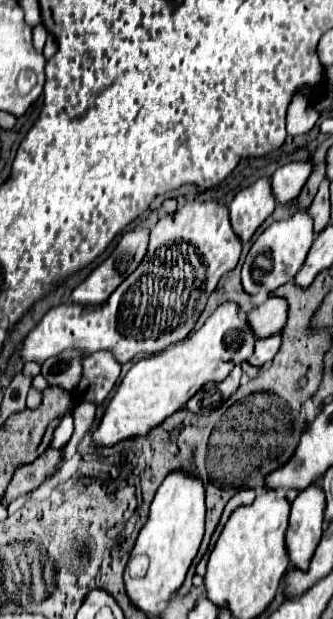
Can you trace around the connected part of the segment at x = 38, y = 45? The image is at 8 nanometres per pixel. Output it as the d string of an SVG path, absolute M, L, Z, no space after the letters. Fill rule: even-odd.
M37 24L37 26L33 28L33 46L35 46L35 50L37 50L37 52L41 52L41 50L43 50L45 40L47 40L47 30L45 30L45 26L43 26L43 24Z

